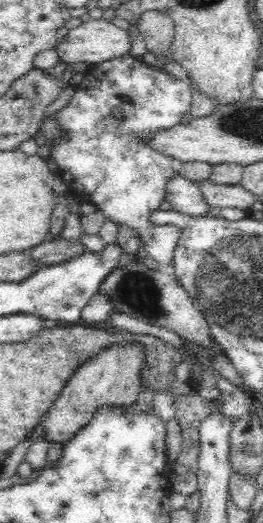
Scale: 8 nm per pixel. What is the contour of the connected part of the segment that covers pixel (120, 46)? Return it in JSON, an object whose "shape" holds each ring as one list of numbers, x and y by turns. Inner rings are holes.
{"shape":[[104,18,90,19,67,30,67,34,59,38,54,49,58,55,58,63,105,64,112,58,126,55,130,50,130,35,127,30]]}

